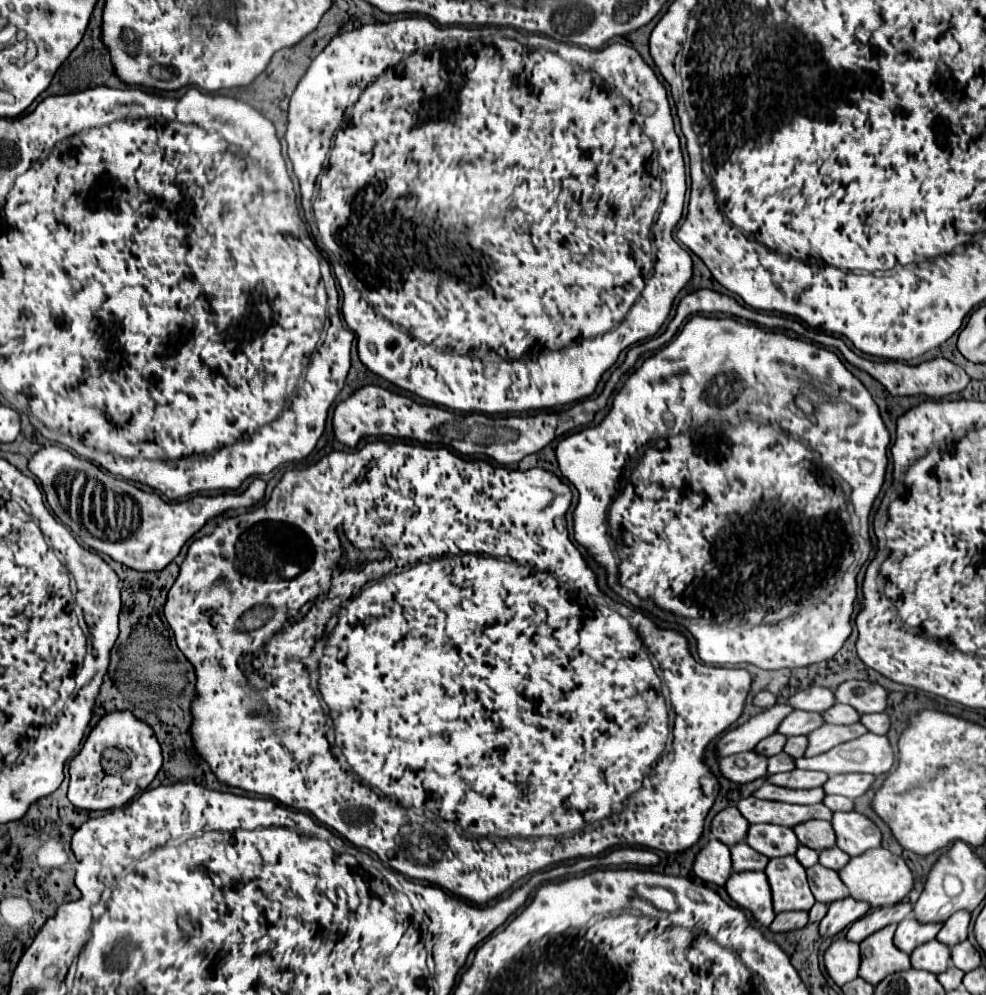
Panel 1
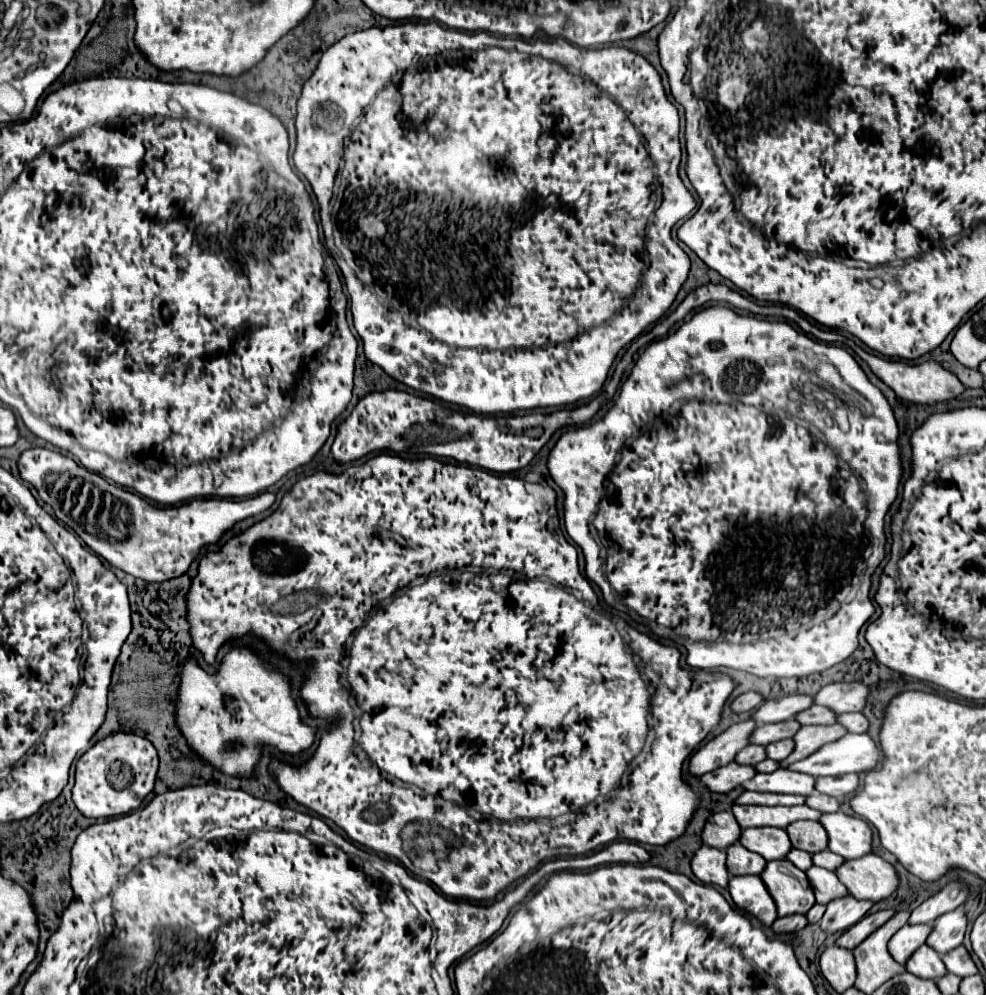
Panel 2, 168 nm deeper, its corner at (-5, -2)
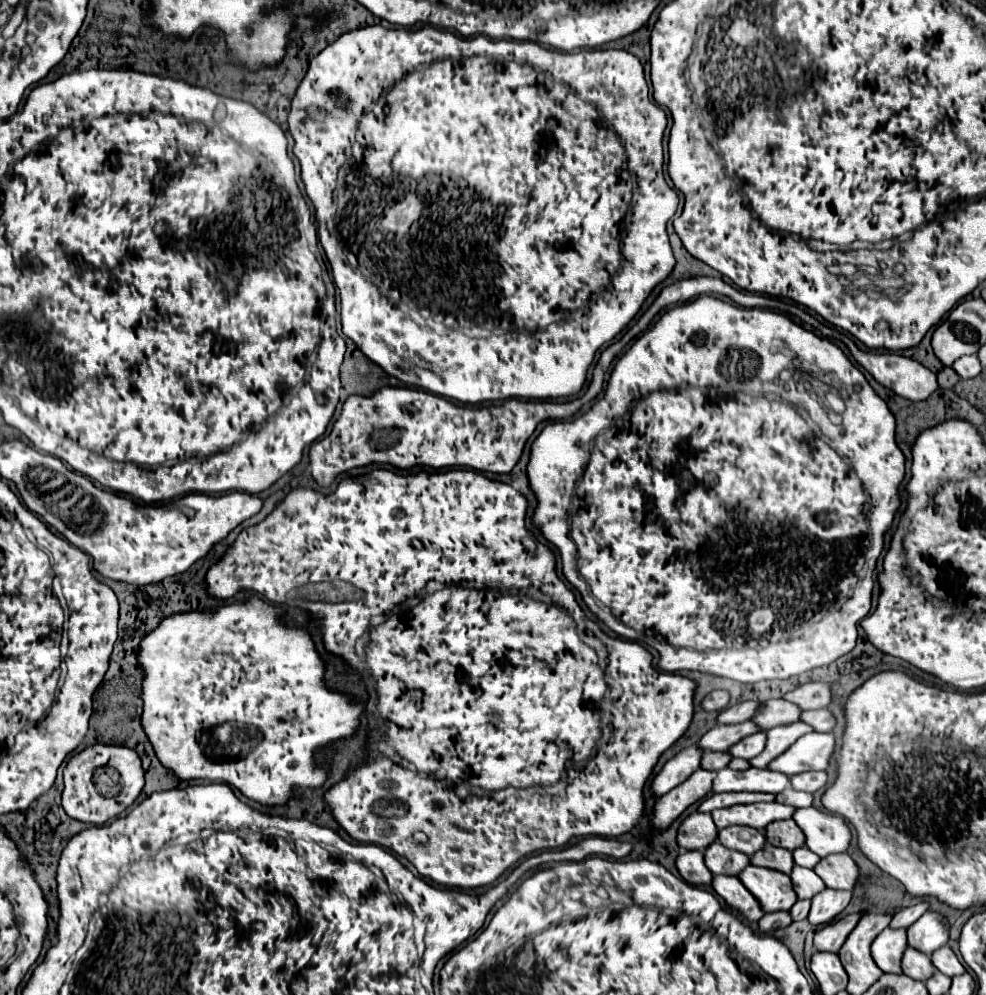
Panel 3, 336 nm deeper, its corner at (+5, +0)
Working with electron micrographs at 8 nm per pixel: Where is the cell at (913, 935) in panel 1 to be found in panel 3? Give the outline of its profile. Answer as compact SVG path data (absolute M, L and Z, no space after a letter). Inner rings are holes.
M886 928L872 942L872 958L882 972L902 972L900 960L906 950L906 930L904 928Z

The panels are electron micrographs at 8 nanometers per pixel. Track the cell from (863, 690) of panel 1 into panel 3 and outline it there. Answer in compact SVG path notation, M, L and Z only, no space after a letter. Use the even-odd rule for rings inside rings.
M808 682L788 692L784 700L794 702L802 710L818 710L828 708L832 704L832 688L826 682Z

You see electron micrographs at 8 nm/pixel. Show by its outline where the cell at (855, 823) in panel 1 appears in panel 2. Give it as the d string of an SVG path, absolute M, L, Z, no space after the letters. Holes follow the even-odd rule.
M830 812L822 814L818 822L828 832L828 850L834 854L852 860L870 852L872 830L862 818L844 812Z

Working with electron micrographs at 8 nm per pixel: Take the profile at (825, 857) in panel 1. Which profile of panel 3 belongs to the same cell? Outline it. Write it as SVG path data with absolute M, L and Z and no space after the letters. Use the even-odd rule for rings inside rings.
M806 846L796 848L792 854L794 854L794 862L796 862L798 866L804 866L804 868L814 868L814 866L816 866L816 862L820 860L820 856L818 856L818 854L814 854L812 850L808 850Z

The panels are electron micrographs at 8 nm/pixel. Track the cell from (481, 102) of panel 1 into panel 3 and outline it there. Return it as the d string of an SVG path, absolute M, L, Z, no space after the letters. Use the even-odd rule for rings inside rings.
M370 25L342 34L312 58L310 68L292 98L288 124L296 142L294 156L300 160L306 194L316 208L318 240L324 246L336 288L340 290L342 332L372 362L382 366L384 372L412 388L420 388L464 404L484 404L510 398L546 400L574 396L586 382L586 372L594 362L596 350L614 340L630 324L650 292L668 278L676 264L670 242L662 240L662 232L666 234L666 222L674 216L674 200L678 208L678 194L674 198L674 190L666 184L662 174L662 136L666 130L666 114L650 100L640 60L626 50L560 52L542 48L536 42L488 40L484 36L458 38L454 32L434 26L420 26L410 30ZM650 200L664 200L664 206L672 206L664 210L668 212L664 214L664 228L660 222L662 218L654 214L654 208L646 208ZM408 312L418 312L422 318L432 318L446 328L466 328L470 326L472 318L474 322L482 322L482 326L492 322L492 328L496 328L500 326L502 318L510 318L510 324L516 330L494 334L494 338L486 340L466 340L466 336L438 336L428 326L418 326Z

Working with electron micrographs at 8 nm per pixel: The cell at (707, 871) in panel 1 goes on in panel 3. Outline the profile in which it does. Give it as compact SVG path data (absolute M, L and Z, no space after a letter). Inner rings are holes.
M682 850L676 858L676 868L688 884L708 886L712 882L712 872L704 864L704 854L698 850Z

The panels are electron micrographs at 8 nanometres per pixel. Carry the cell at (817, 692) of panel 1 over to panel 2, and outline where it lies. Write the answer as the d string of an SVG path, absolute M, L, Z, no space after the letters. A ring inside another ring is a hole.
M794 694L794 696L780 696L774 700L766 700L760 704L758 710L754 710L752 720L758 724L768 724L768 722L784 722L794 718L794 714L806 710L808 706L812 706L812 696L802 696L802 694Z

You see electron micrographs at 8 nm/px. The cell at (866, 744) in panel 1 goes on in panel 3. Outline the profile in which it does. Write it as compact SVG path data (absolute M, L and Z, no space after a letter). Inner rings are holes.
M810 732L798 738L798 742L794 742L794 746L786 750L786 754L780 754L778 758L774 758L774 762L770 762L768 768L788 776L794 776L806 770L826 770L834 752L836 752L834 734Z

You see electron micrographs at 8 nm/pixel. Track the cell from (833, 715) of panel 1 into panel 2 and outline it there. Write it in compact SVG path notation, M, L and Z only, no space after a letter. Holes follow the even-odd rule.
M812 706L804 712L800 712L800 716L794 716L794 720L798 720L800 724L834 724L836 722L836 714L824 706Z

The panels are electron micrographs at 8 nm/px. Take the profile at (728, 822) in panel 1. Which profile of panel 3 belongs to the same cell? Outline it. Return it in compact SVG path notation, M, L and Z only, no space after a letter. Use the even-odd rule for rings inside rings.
M694 812L678 828L678 844L688 850L706 850L718 840L718 828L710 814Z

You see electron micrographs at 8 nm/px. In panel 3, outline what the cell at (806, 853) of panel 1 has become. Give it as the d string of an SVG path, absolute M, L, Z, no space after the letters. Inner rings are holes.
M766 844L762 850L758 850L752 858L752 864L756 866L764 866L764 868L774 868L780 870L784 874L790 874L794 868L794 858L792 852L786 848L778 848L772 844Z

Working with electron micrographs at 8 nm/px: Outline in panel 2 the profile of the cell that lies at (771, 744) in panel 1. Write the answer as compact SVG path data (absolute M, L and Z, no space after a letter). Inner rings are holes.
M746 746L746 748L742 748L742 750L736 754L734 762L746 764L746 766L754 766L754 764L758 764L758 762L764 760L764 758L766 758L764 746Z

